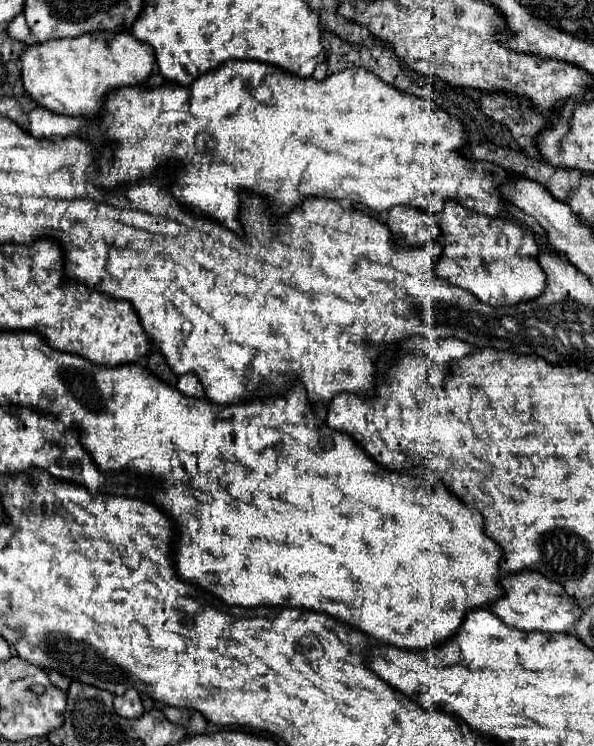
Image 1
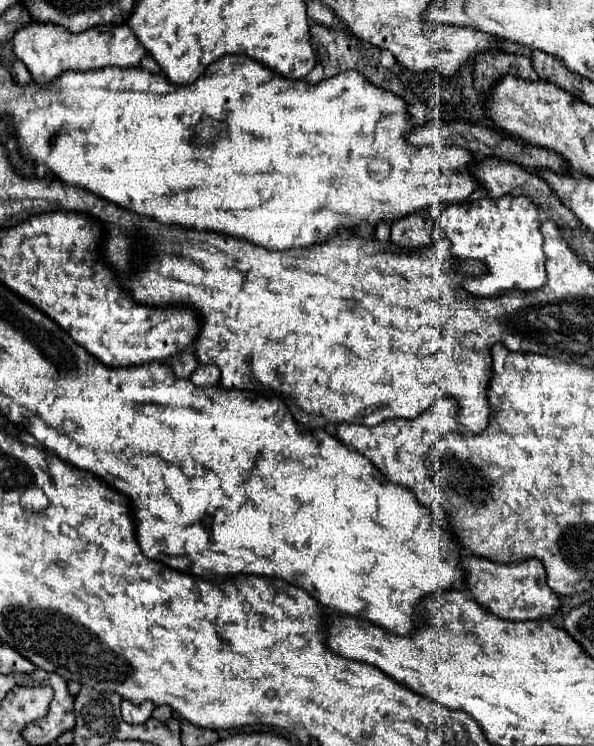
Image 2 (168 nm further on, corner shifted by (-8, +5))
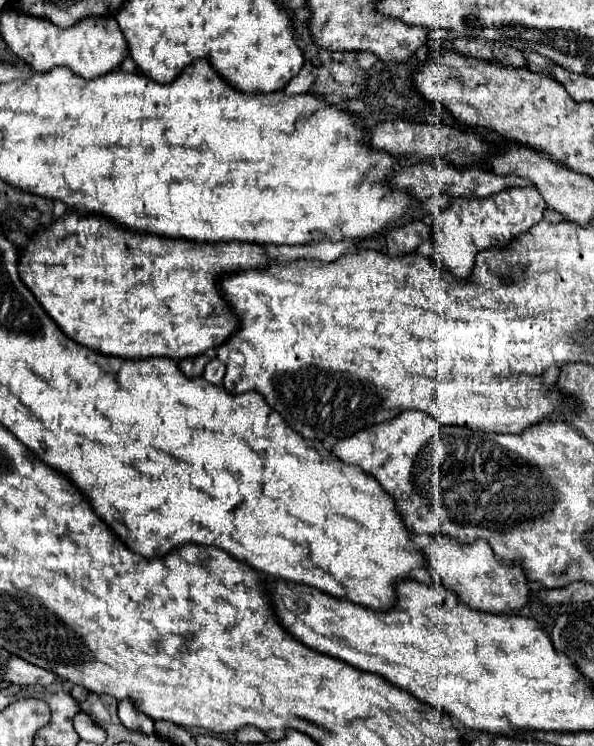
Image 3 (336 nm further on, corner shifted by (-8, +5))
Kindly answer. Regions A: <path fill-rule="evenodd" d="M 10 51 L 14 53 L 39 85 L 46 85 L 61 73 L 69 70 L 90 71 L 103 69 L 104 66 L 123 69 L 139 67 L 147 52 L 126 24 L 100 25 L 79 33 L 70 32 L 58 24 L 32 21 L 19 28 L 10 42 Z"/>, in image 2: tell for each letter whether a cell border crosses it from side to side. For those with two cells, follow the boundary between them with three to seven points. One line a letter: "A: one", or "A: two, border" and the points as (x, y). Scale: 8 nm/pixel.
A: one

